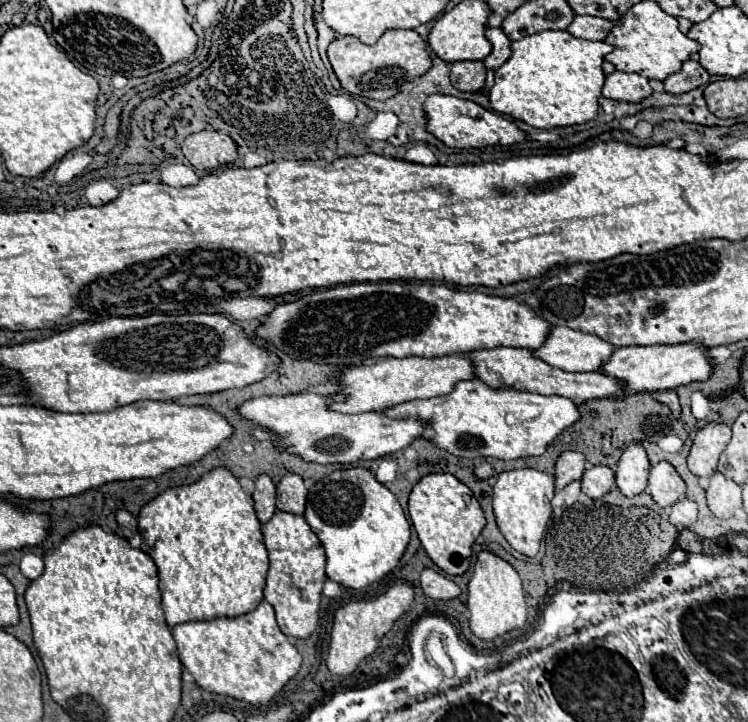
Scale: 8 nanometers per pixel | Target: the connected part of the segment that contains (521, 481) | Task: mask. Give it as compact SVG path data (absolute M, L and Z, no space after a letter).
M525 467L525 469L501 473L493 487L493 509L495 509L497 525L505 535L505 539L509 541L509 545L527 557L537 555L539 543L551 519L551 513L553 513L551 499L555 497L553 483L555 483L555 475Z

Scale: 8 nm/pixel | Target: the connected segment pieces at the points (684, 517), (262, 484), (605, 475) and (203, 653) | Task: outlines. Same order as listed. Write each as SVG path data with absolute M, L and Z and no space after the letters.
M681 497L669 511L669 521L677 529L685 529L697 521L697 503L689 497Z
M263 473L257 477L253 499L255 499L255 511L259 521L267 523L277 511L277 485L271 481L269 475Z
M593 465L591 469L585 471L581 483L583 483L585 495L589 495L593 499L603 497L615 485L615 471L611 467L605 467L605 465Z
M267 601L233 619L215 617L211 621L175 625L173 637L183 667L195 677L199 687L219 695L231 695L251 705L267 703L297 675L303 661L297 647L281 633L275 609Z

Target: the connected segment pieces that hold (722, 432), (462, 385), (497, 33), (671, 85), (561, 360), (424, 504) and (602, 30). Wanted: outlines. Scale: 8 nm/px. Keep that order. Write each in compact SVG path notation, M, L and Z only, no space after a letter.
M707 423L703 425L695 439L687 457L687 465L691 473L697 477L711 477L717 471L719 455L731 441L731 427L725 423Z
M479 379L459 381L447 395L405 401L383 411L391 419L415 417L433 429L431 443L455 457L519 459L543 455L547 445L579 419L577 405L557 395L539 395L511 389L491 389Z
M489 27L487 29L487 39L491 41L491 45L493 45L493 51L491 51L491 55L483 61L485 63L485 67L487 69L499 69L509 57L511 57L511 39L503 33L503 29L501 27Z
M685 61L681 71L669 75L663 85L665 85L665 91L669 93L685 93L685 91L691 91L695 87L701 87L701 85L707 85L709 83L709 73L707 69L703 69L697 61Z
M551 327L545 343L533 351L533 357L563 371L597 371L613 349L613 345L595 335Z
M451 473L425 475L409 495L409 515L433 563L449 575L463 575L471 565L473 543L485 527L485 515L471 489Z
M575 17L575 21L567 27L567 31L579 39L589 39L589 41L605 41L605 37L611 33L613 23L609 19L601 17Z

